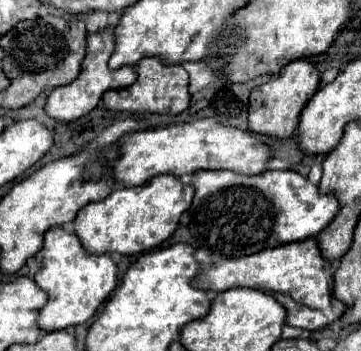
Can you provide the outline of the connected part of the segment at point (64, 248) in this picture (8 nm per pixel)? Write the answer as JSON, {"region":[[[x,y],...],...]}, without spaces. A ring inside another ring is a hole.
{"region":[[[54,227],[44,237],[44,247],[36,255],[36,285],[46,291],[48,303],[38,313],[38,329],[50,333],[70,325],[86,323],[116,287],[116,265],[110,255],[88,255],[74,233]]]}

